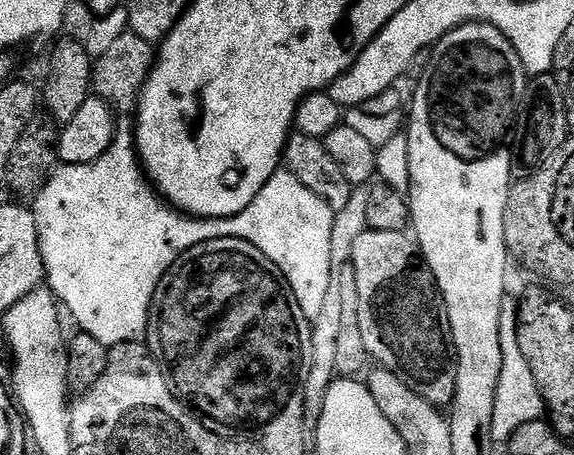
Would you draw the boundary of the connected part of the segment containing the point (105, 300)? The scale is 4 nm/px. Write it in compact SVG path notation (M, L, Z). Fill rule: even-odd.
M129 117L116 120L113 144L101 159L83 165L58 166L45 182L45 188L37 192L35 202L37 204L32 204L31 210L37 222L37 240L45 266L47 286L56 295L58 304L73 314L74 321L78 323L76 326L95 337L95 341L103 341L103 345L110 349L121 343L138 342L148 327L150 330L151 312L155 307L157 286L161 280L173 270L182 256L212 239L246 239L255 244L293 290L298 312L309 321L319 317L328 286L335 278L331 257L335 213L327 201L315 197L315 193L304 187L292 173L284 169L275 172L267 185L263 185L251 206L235 217L208 221L186 217L163 205L155 194L145 168L141 166L135 123Z

